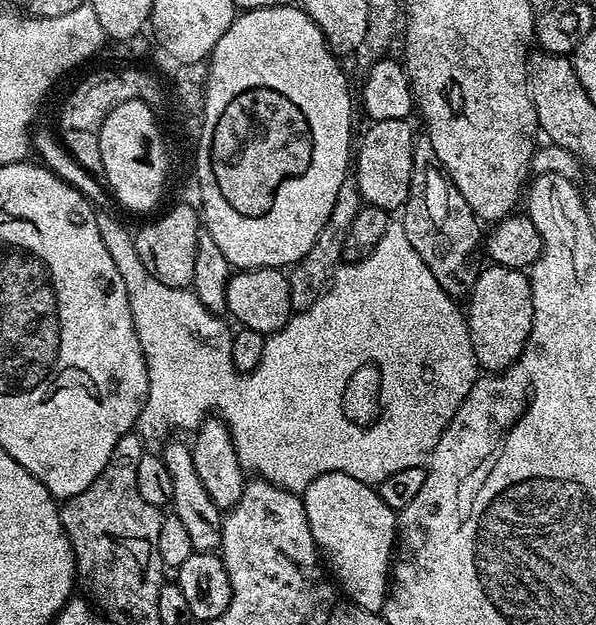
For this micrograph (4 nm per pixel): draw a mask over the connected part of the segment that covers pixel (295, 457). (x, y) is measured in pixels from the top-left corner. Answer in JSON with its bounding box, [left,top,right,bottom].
[98,214,478,493]

